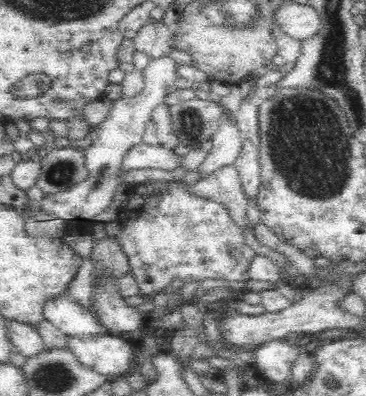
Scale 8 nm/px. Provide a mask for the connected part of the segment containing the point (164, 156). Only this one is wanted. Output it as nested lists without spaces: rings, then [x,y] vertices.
[[[141,143],[124,156],[120,169],[121,171],[131,171],[131,169],[145,168],[171,173],[171,171],[179,169],[180,160],[181,158],[172,149],[167,149],[160,144],[153,146]]]

